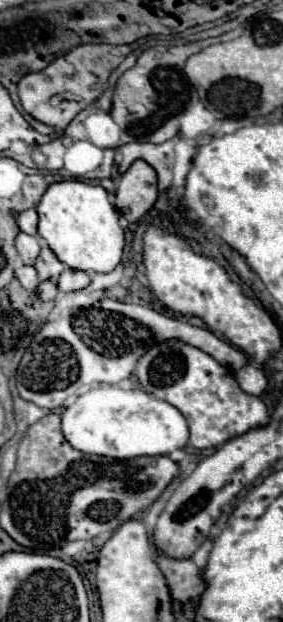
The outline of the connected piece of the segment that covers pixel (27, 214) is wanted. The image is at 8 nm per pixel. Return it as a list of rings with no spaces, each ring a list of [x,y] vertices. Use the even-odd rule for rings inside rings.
[[[26,209],[22,213],[16,215],[16,223],[20,227],[20,231],[28,233],[28,235],[36,235],[36,227],[38,227],[38,215],[34,209]]]

